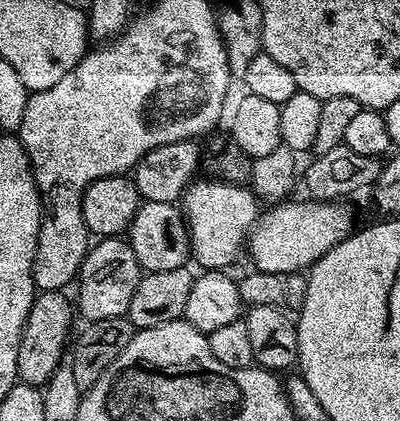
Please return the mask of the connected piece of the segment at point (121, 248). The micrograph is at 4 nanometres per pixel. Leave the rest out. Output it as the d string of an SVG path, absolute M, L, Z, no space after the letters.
M99 239L87 252L82 268L78 271L77 315L83 316L83 321L86 322L126 316L128 306L132 302L132 294L136 294L136 286L143 275L141 266L136 262L136 254L132 254L129 243L125 239Z

